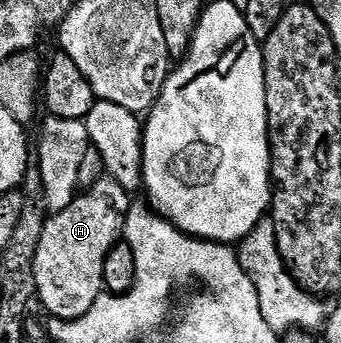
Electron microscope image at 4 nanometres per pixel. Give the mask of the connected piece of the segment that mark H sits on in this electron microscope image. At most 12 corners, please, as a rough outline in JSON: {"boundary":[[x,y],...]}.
{"boundary":[[105,176],[47,219],[37,299],[78,319],[103,293],[130,193]]}

